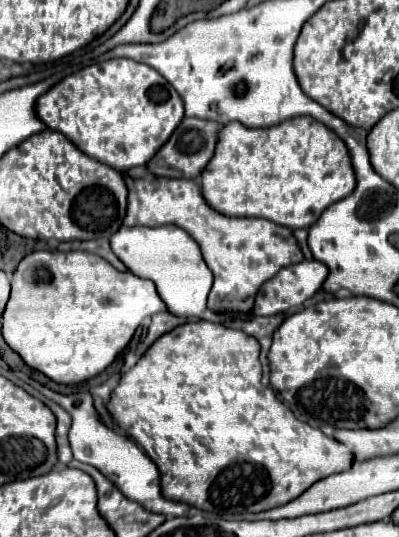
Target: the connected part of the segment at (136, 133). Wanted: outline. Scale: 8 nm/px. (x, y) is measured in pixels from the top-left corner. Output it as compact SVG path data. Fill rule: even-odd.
M113 58L91 64L57 82L43 96L39 96L35 112L47 128L65 134L81 152L119 172L125 172L133 166L145 166L167 142L171 132L183 120L183 102L175 88L169 86L169 82L157 70L129 58Z

